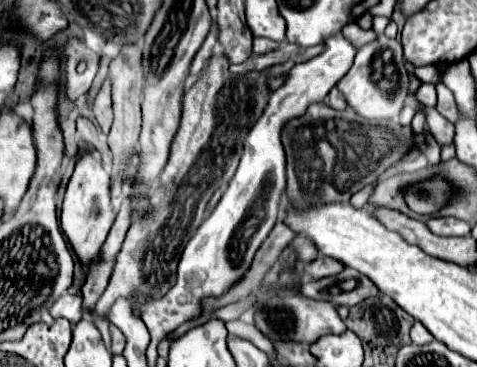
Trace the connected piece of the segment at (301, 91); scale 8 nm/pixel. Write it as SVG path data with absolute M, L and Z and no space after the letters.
M342 35L326 39L324 45L326 49L322 55L306 63L294 65L286 75L286 83L270 95L270 101L262 117L256 121L256 125L250 129L244 141L244 155L240 159L234 179L230 181L220 203L214 207L210 217L200 225L198 233L190 239L180 257L176 285L162 299L142 305L140 309L142 321L146 323L152 335L154 347L160 343L160 339L166 337L166 333L174 331L188 319L200 315L202 311L200 301L204 297L208 295L220 297L232 283L236 283L250 267L256 249L272 231L280 215L282 195L286 189L286 155L280 141L282 127L286 125L286 119L302 115L302 111L306 111L310 103L324 101L328 91L352 67L356 55L352 43Z

